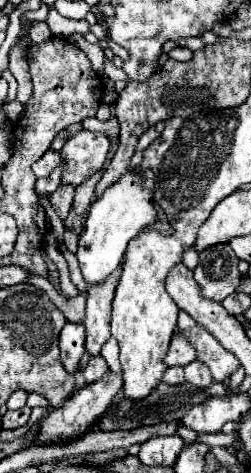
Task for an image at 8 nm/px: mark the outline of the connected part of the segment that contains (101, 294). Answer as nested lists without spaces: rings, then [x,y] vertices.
[[[117,268],[103,284],[87,288],[87,314],[85,314],[85,332],[87,342],[85,350],[89,356],[99,356],[101,346],[109,340],[109,318],[111,318],[111,302],[115,294],[115,286],[119,280],[121,268]]]

